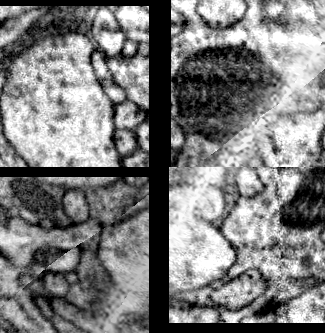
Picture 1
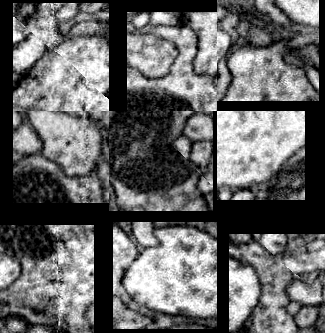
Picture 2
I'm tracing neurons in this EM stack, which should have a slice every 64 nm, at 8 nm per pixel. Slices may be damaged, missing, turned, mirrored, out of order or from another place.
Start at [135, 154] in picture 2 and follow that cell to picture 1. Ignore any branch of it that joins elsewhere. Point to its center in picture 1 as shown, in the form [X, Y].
[229, 89]

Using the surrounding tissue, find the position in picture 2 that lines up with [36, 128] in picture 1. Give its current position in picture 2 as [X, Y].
[275, 127]

